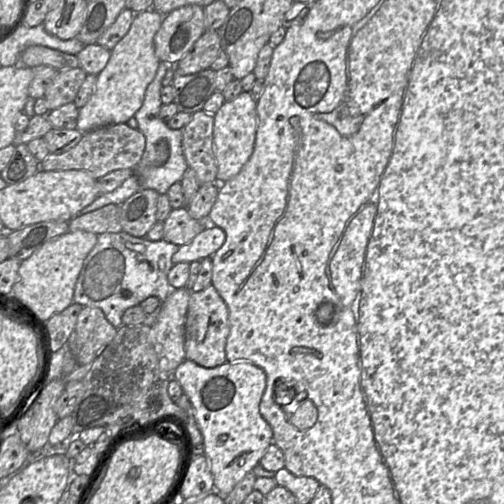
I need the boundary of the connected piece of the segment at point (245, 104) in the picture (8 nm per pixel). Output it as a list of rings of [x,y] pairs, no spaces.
[[[242,91],[235,99],[225,101],[213,117],[213,142],[217,162],[216,182],[221,184],[236,176],[253,153],[258,124],[257,101],[249,92]]]

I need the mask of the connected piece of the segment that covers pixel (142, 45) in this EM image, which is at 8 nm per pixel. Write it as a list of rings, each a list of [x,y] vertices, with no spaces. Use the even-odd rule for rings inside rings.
[[[153,8],[135,13],[128,33],[111,50],[111,56],[107,65],[96,76],[96,86],[91,98],[79,109],[77,122],[79,131],[86,133],[107,125],[127,123],[131,117],[134,117],[143,104],[146,89],[154,79],[161,62],[155,53],[154,37],[163,22],[163,18],[164,16]]]

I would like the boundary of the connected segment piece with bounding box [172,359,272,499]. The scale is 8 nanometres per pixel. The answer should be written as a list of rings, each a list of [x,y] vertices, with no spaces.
[[[185,359],[172,373],[192,404],[204,442],[204,456],[213,476],[214,490],[225,499],[247,473],[259,464],[272,443],[272,429],[259,411],[266,387],[264,370],[249,360],[205,368]]]

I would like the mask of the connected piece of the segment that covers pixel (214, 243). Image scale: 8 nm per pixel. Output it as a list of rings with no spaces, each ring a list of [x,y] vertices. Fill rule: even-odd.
[[[205,222],[204,229],[187,244],[179,246],[172,256],[174,264],[201,261],[211,257],[225,242],[226,234],[223,229]]]

